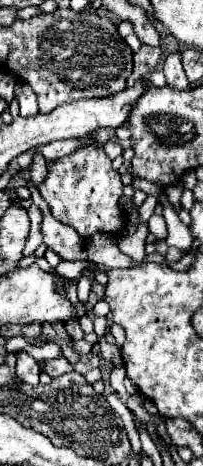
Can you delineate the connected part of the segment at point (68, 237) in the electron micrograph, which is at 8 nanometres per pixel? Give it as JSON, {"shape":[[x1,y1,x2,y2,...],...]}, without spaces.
{"shape":[[28,180,25,187,31,191,31,201,41,209,43,213,43,241,49,249,53,249,61,259,65,261,85,261,87,251,85,251,85,241,79,241,79,235,67,227,57,223,51,213,47,203,41,199,37,189,33,187,33,181]]}

